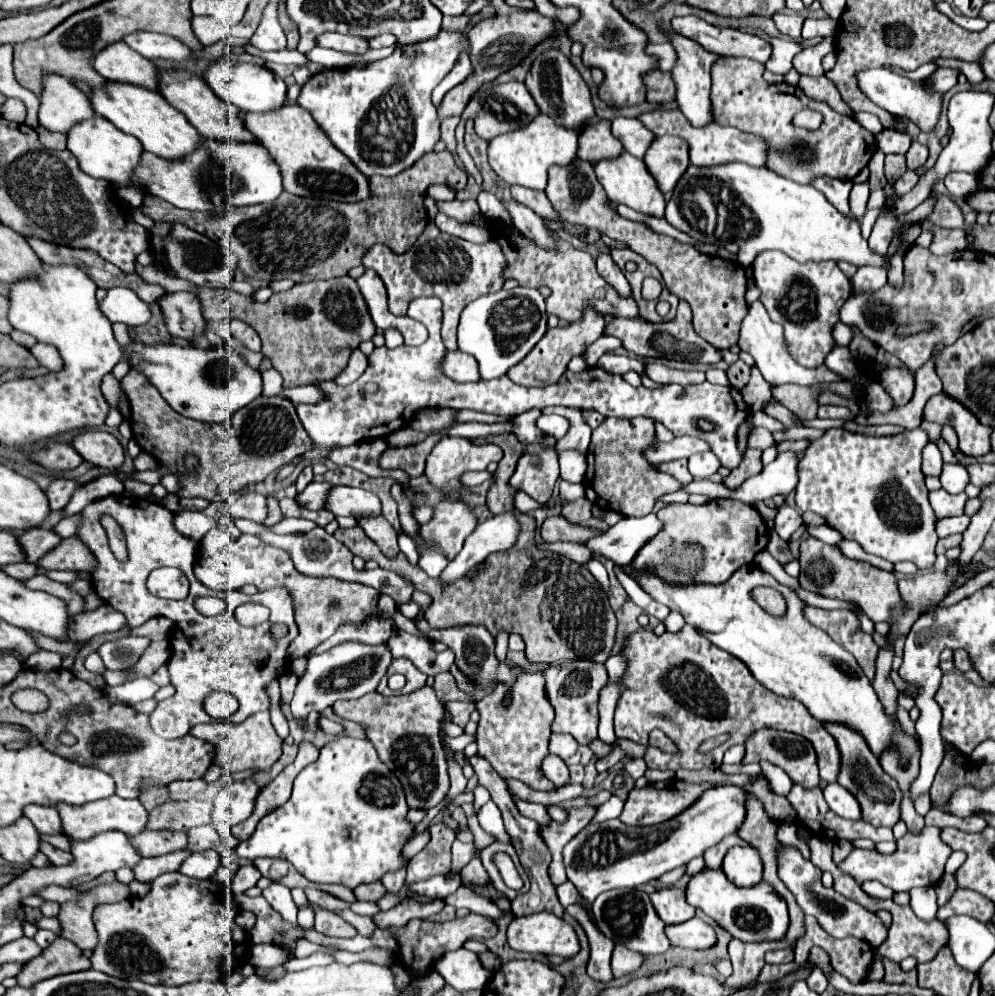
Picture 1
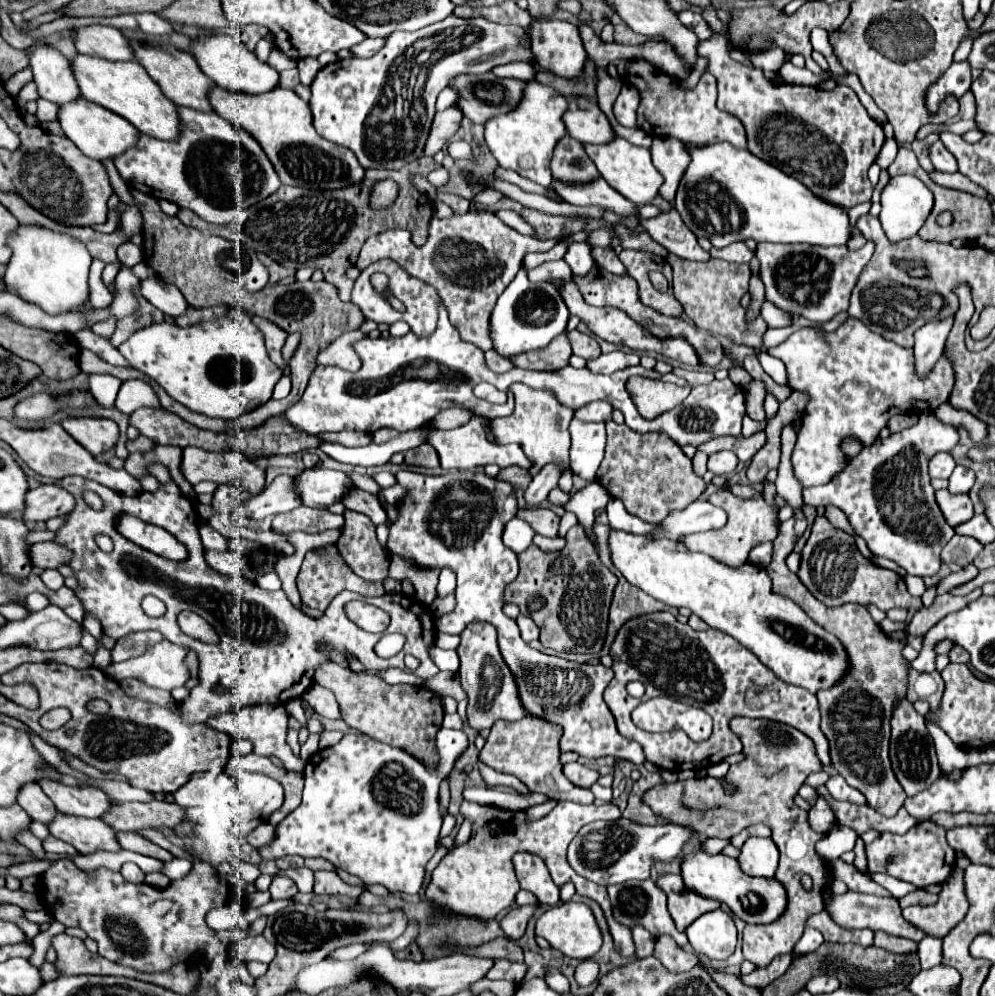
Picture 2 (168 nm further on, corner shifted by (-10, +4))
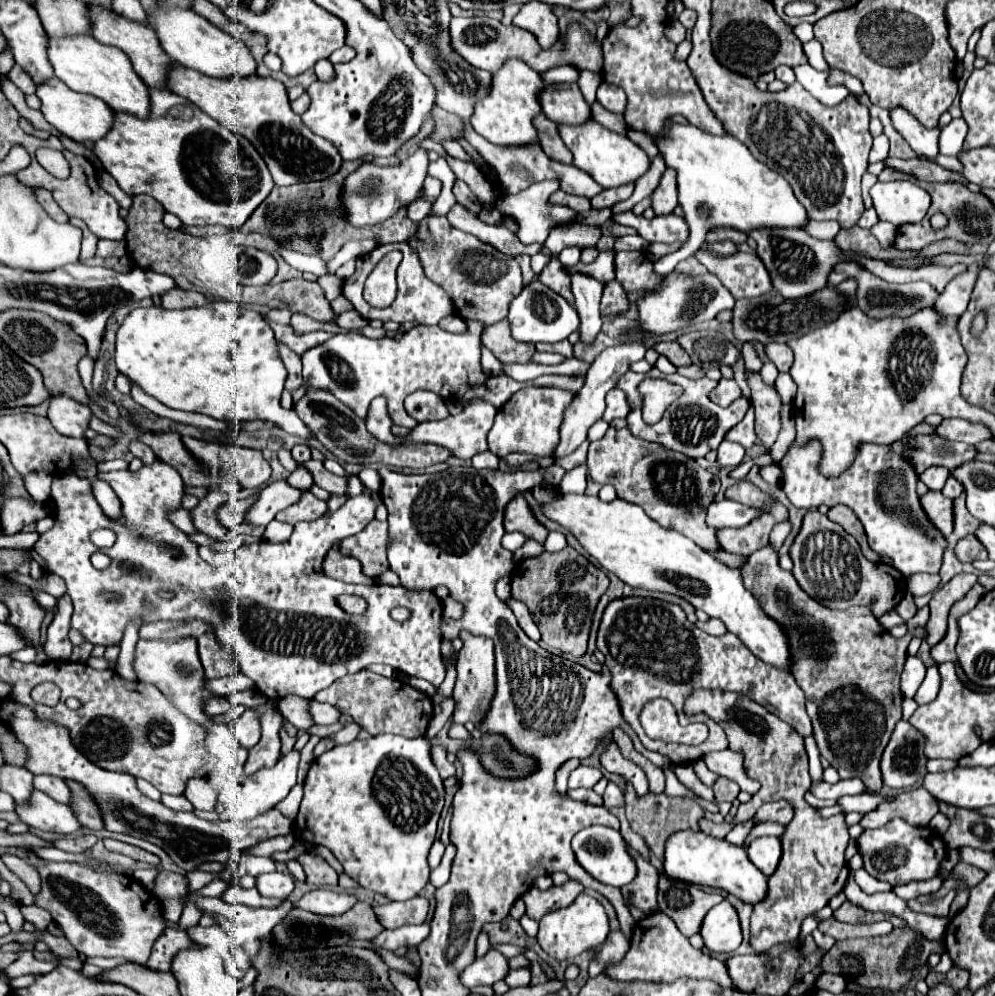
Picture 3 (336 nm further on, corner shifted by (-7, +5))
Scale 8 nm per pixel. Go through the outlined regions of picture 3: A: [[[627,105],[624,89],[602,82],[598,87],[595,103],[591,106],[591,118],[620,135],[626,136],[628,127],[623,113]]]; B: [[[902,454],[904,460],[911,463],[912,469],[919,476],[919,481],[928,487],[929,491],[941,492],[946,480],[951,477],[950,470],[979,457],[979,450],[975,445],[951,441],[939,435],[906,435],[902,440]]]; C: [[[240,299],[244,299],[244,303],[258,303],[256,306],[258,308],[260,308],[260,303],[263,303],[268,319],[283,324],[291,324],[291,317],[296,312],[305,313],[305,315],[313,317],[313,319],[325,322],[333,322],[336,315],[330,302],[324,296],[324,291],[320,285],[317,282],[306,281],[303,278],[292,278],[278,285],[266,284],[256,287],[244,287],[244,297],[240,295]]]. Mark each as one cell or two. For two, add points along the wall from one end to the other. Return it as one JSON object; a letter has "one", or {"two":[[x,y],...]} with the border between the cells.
{"A":{"two":[[595,102],[612,112],[622,114]]},"B":{"two":[[949,470],[940,465],[933,465],[928,466],[919,476]]},"C":{"two":[[266,309],[286,307],[292,314]]}}

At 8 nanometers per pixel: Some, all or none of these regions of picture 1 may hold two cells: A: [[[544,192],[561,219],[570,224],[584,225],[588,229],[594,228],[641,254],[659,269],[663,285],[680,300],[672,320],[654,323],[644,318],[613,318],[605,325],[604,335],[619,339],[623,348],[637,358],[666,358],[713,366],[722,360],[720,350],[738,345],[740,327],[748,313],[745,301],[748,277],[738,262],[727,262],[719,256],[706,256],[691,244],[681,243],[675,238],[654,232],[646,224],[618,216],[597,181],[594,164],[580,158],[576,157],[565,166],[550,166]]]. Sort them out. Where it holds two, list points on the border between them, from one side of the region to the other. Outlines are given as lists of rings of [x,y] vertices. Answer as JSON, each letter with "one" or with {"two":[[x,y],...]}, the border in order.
{"A":{"two":[[680,301],[682,300],[689,307],[692,328],[718,351]]}}

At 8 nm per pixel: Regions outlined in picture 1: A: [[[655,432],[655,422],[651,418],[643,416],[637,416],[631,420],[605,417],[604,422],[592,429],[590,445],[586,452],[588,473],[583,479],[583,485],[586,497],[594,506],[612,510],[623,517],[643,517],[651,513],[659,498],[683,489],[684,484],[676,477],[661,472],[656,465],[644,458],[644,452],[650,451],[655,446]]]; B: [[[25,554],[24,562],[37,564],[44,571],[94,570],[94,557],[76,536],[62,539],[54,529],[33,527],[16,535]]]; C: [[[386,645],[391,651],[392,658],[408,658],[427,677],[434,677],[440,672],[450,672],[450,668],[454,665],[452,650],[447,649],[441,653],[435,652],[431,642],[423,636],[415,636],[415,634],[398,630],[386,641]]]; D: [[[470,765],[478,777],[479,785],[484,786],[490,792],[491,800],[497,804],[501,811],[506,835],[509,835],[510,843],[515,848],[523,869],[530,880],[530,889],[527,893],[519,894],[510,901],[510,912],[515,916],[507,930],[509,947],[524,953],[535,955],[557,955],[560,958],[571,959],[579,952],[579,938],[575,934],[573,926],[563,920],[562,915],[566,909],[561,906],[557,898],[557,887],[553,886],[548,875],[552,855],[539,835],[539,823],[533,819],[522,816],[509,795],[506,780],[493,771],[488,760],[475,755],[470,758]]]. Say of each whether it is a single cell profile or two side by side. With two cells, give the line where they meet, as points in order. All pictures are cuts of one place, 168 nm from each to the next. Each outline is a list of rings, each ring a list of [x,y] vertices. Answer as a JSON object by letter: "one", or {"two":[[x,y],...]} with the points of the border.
{"A":"one","B":{"two":[[61,538],[60,542],[47,551],[36,563]]},"C":"one","D":{"two":[[515,917],[543,910],[561,917]]}}

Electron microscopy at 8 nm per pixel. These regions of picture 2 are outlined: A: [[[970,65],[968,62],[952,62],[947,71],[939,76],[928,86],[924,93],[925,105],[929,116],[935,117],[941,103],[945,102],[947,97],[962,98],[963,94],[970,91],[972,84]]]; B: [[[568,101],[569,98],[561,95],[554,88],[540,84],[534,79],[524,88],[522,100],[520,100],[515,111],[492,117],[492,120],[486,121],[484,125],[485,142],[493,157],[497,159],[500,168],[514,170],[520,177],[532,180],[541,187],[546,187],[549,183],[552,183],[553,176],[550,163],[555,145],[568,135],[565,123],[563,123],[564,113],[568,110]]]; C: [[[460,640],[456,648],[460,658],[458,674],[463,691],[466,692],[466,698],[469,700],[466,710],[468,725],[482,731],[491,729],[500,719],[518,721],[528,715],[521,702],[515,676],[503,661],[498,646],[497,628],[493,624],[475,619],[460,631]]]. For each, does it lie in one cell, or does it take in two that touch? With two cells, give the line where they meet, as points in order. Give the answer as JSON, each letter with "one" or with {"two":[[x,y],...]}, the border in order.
{"A":"one","B":"one","C":"one"}

